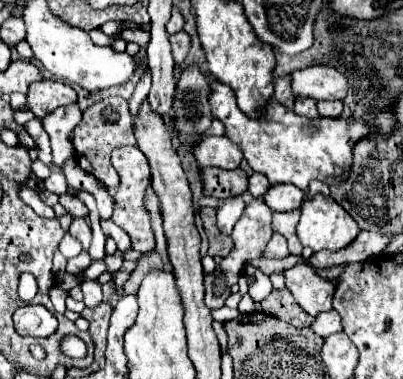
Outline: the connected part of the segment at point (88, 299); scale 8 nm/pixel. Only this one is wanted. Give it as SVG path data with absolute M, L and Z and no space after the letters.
M88 280L82 284L82 292L84 292L84 304L88 308L102 304L102 286L98 280Z

